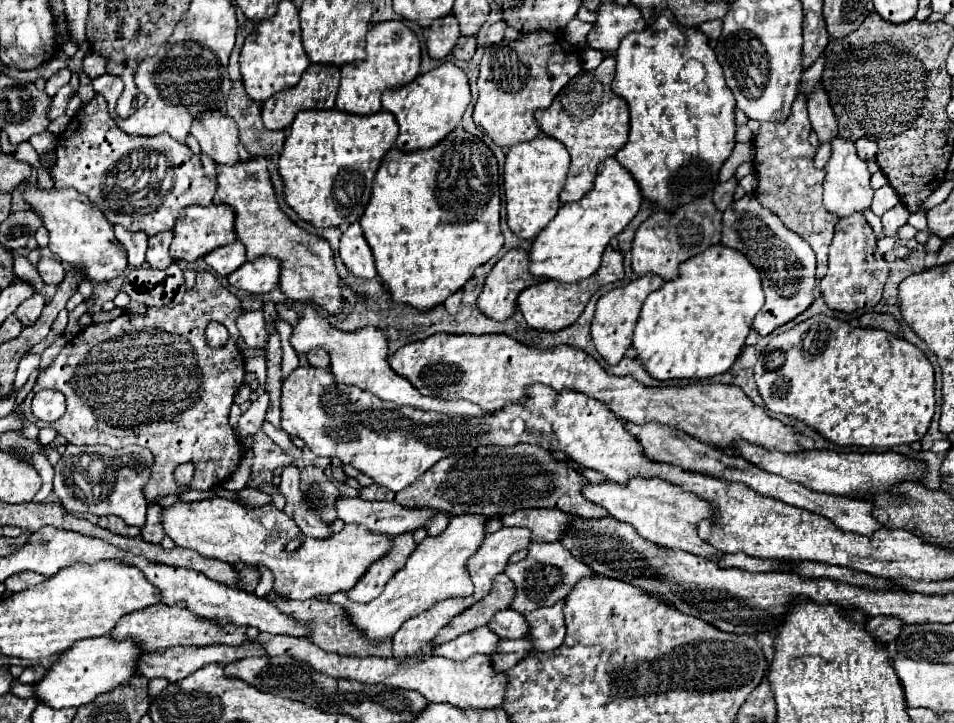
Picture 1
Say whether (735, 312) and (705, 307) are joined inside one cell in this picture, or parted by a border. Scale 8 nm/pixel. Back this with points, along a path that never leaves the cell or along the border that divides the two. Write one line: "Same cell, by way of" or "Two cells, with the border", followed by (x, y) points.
Same cell, by way of (718, 321)

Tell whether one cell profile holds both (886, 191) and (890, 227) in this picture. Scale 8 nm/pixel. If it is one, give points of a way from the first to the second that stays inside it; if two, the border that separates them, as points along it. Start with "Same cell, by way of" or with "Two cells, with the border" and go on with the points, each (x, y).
Two cells, with the border (881, 217), (885, 215), (885, 212), (888, 212), (889, 210), (896, 208), (899, 204), (902, 203)

